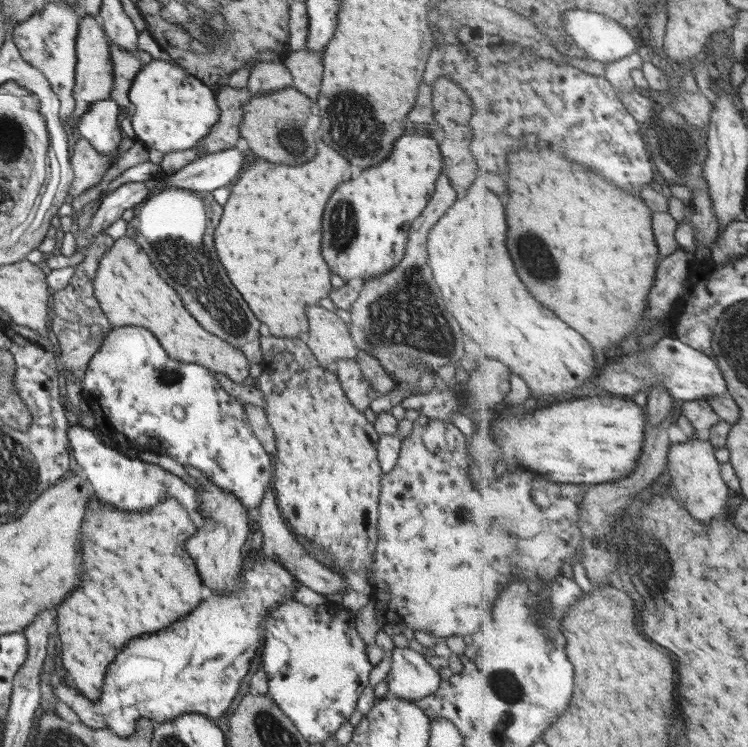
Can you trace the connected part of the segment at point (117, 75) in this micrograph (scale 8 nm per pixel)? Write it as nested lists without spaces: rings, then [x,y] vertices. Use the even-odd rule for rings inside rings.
[[[108,42],[111,56],[111,76],[113,77],[113,86],[109,92],[109,98],[114,100],[121,109],[122,115],[130,115],[130,102],[127,98],[127,92],[131,82],[140,69],[139,59],[132,53],[120,50],[119,46]]]

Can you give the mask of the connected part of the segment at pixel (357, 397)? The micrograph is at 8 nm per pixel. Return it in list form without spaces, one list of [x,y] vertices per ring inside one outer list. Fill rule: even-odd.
[[[351,358],[337,360],[334,372],[348,402],[359,410],[359,412],[367,410],[369,403],[373,399],[369,398],[367,392],[370,388],[369,383],[363,377],[363,373],[361,373],[357,362]]]

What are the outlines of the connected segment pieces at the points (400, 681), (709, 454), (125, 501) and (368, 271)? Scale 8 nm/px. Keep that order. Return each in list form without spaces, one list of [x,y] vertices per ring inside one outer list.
[[[397,646],[391,650],[391,660],[390,670],[384,678],[384,681],[387,682],[388,696],[416,702],[418,699],[429,696],[437,690],[441,679],[437,671],[418,652],[403,646]]]
[[[694,435],[686,442],[675,443],[670,447],[667,471],[671,474],[671,485],[695,518],[701,522],[713,522],[727,517],[730,486],[723,478],[722,462],[718,459],[711,441],[697,439]]]
[[[70,425],[67,428],[67,446],[73,455],[73,466],[83,473],[90,480],[93,496],[115,510],[125,510],[125,512],[139,512],[153,508],[161,498],[169,496],[175,498],[177,502],[187,511],[193,524],[203,526],[203,517],[199,515],[199,505],[197,505],[197,491],[181,478],[166,471],[158,465],[145,462],[138,457],[129,457],[119,451],[103,445],[97,437],[81,425]]]
[[[417,131],[405,134],[395,140],[391,154],[365,170],[356,178],[349,178],[335,186],[335,194],[323,212],[323,236],[321,236],[321,256],[329,266],[329,272],[343,281],[362,280],[379,277],[399,264],[405,254],[407,228],[425,208],[433,194],[435,180],[443,166],[442,154],[437,144]]]

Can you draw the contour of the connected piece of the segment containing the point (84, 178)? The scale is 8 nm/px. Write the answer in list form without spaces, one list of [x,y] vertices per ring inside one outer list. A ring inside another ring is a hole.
[[[85,138],[77,139],[70,157],[73,178],[68,194],[77,197],[95,184],[101,183],[101,177],[112,163],[109,155],[93,149]]]

